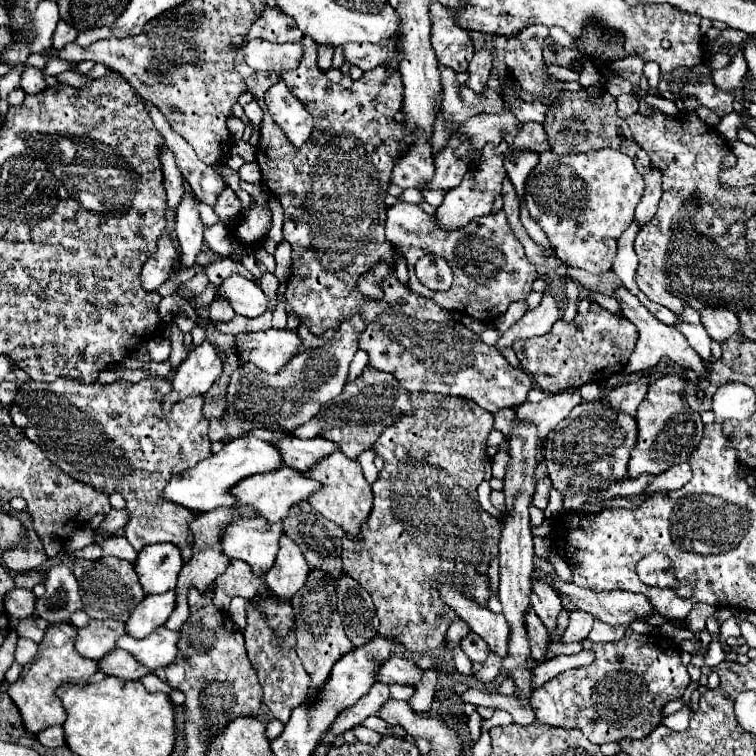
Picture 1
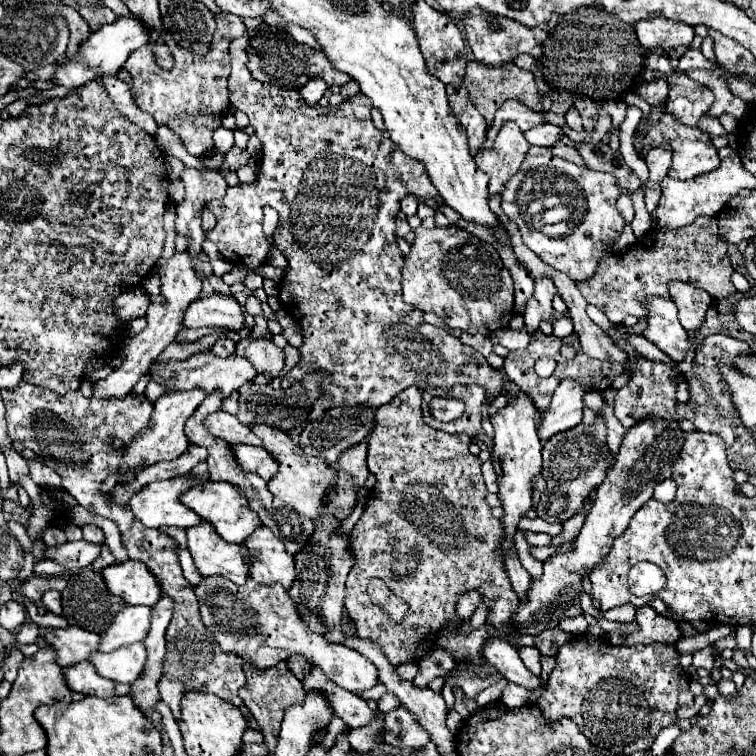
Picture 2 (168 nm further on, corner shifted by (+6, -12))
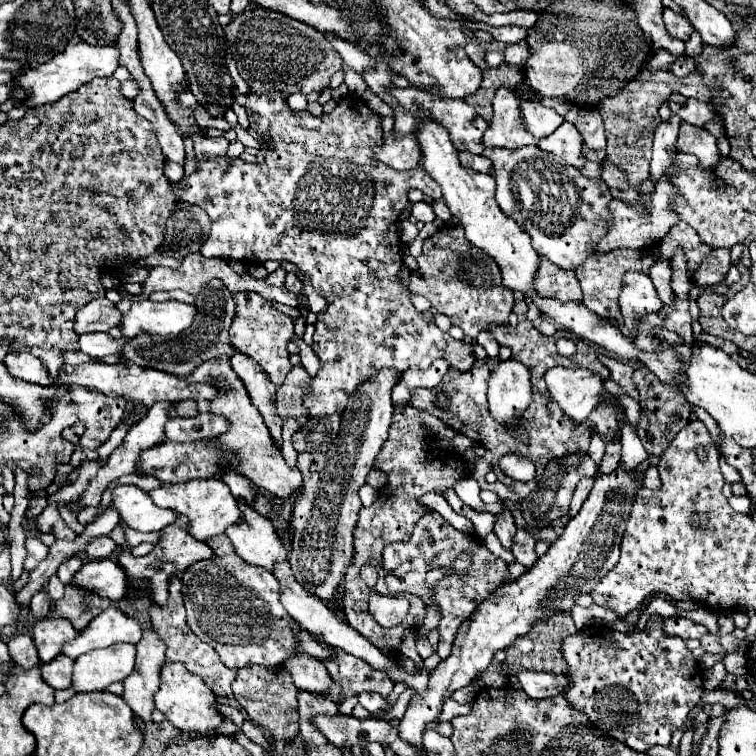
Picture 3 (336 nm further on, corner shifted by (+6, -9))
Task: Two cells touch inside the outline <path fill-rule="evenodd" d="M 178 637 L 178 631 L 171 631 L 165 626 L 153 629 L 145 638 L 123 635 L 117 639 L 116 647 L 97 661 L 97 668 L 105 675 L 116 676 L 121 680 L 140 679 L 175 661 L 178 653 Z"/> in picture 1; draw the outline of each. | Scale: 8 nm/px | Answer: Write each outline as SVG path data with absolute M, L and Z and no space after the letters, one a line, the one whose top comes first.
M159 626L145 638L123 635L117 639L116 647L127 652L138 664L148 668L150 673L154 673L175 661L178 637L178 631Z
M117 647L97 661L97 668L105 675L116 676L121 680L137 680L150 674L148 668Z

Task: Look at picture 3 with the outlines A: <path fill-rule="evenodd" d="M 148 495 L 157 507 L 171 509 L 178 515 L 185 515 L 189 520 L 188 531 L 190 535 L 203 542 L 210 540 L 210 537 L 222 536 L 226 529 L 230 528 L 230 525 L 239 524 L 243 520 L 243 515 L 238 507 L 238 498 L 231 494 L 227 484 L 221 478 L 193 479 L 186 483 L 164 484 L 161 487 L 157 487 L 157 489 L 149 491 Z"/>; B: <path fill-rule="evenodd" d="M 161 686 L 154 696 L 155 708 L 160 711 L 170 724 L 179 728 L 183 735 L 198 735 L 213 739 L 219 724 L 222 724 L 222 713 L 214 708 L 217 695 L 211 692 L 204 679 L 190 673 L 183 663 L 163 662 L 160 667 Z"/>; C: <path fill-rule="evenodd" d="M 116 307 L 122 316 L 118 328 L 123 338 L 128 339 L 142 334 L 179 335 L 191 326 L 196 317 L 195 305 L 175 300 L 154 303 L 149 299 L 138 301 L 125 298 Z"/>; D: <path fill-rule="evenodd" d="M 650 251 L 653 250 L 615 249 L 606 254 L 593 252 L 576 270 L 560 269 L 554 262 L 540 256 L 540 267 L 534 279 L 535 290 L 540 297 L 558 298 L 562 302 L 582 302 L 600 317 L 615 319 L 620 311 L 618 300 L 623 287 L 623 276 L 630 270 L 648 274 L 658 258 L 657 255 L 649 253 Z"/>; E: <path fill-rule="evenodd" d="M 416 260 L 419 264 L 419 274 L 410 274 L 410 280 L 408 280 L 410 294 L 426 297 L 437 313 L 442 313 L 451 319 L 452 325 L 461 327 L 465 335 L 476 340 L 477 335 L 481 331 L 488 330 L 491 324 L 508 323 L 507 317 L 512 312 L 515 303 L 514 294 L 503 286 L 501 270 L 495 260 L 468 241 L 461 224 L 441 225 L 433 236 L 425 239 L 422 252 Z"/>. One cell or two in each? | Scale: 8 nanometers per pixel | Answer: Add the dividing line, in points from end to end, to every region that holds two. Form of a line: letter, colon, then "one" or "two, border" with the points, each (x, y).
A: one
B: one
C: one
D: two, border (576, 270), (575, 276), (581, 291), (582, 301)
E: one

